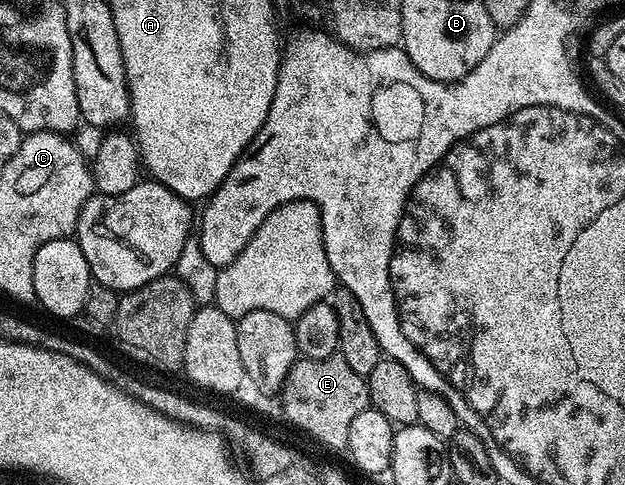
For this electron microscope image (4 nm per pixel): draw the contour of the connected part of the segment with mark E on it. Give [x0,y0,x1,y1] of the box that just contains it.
[285,355,371,450]

